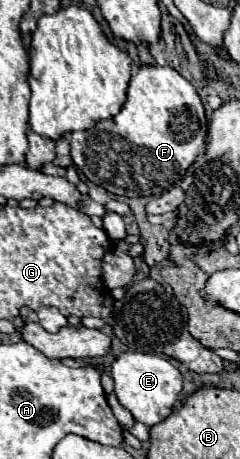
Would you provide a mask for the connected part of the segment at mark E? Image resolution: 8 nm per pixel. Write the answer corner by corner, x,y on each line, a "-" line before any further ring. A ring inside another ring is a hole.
120,353
110,367
110,375
114,379
114,393
118,401
134,415
136,421
152,427
164,421
180,393
182,393
182,373
162,355
148,355
148,353

